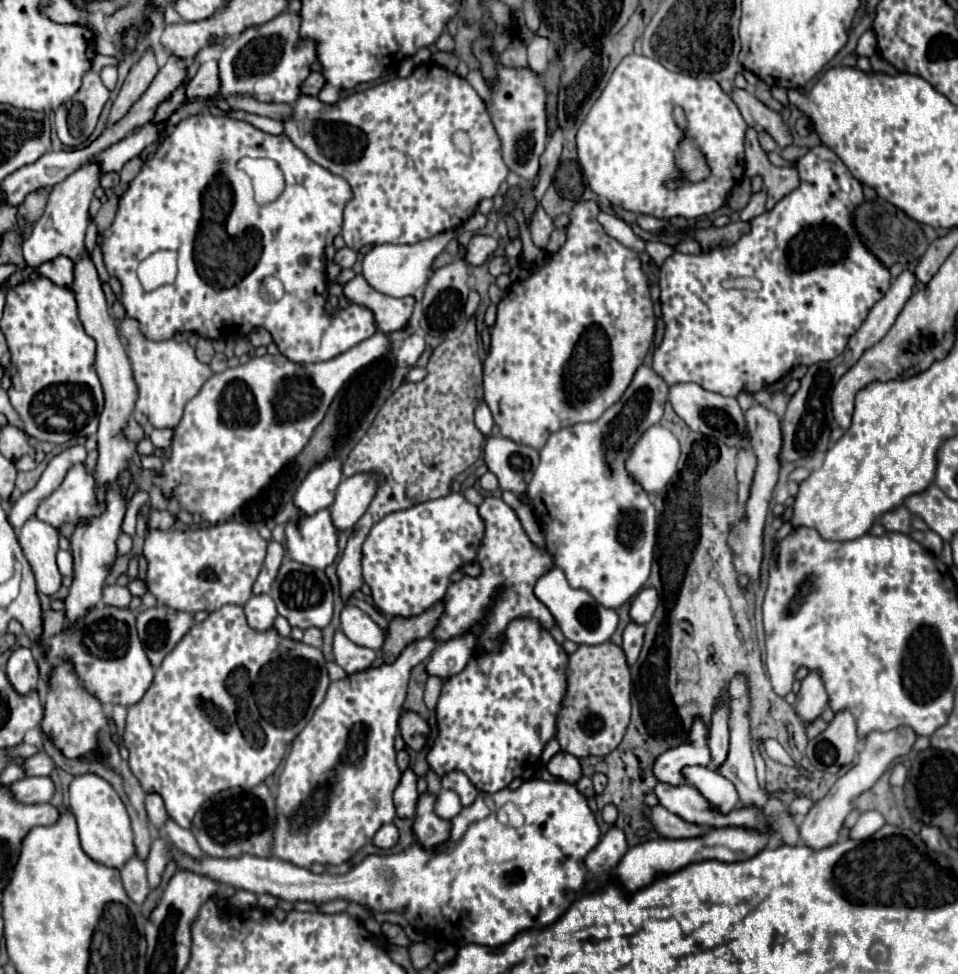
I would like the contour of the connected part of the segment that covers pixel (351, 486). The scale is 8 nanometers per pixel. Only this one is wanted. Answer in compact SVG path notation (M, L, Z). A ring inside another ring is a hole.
M357 473L339 483L335 501L329 507L337 531L347 531L361 519L375 495L375 483L377 475L373 473Z

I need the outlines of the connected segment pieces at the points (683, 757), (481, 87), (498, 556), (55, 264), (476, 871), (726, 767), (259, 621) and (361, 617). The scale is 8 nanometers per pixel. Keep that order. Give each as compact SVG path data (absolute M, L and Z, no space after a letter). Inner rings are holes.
M695 719L691 729L691 743L679 745L675 749L665 751L655 759L653 773L657 781L669 783L669 785L681 785L681 769L687 765L709 765L709 747L707 747L707 729L701 719Z
M471 70L470 76L466 77L468 83L476 90L485 103L491 100L490 90L482 76L481 70Z
M485 497L479 507L479 515L485 523L485 535L477 551L481 573L477 577L465 575L463 579L449 585L443 599L443 617L439 617L439 625L431 631L431 637L435 637L435 641L439 643L445 643L453 637L469 633L477 625L483 625L475 643L475 651L497 653L505 643L503 633L513 619L537 619L547 631L553 631L557 627L551 611L533 593L537 579L549 573L555 563L547 549L537 547L527 537L519 517L507 503L503 503L503 499Z
M55 257L37 267L37 273L51 279L61 287L71 287L73 283L73 261L69 257Z
M525 781L519 789L501 789L497 793L479 793L475 803L463 807L457 817L451 819L449 839L443 845L425 849L419 843L413 843L409 849L393 855L369 855L359 865L355 865L345 875L315 875L305 867L281 861L277 857L251 857L239 855L231 859L221 857L187 857L179 849L171 847L171 859L179 869L193 871L205 877L211 877L217 883L231 885L235 889L245 889L251 893L267 893L285 901L309 901L315 905L345 899L359 905L367 905L373 911L399 911L403 917L425 937L435 937L439 941L451 943L455 947L477 943L485 947L499 947L509 943L517 933L529 929L545 929L553 925L569 905L581 895L585 885L585 855L599 843L601 831L597 827L595 815L591 813L587 799L575 789L575 785L565 781ZM515 801L523 805L519 809L525 815L525 823L519 829L505 827L497 821L497 811L507 803ZM389 867L395 873L393 881L387 881L381 871Z
M737 675L731 681L729 693L731 693L731 711L729 711L729 715L731 715L731 719L729 719L731 747L729 747L727 761L717 771L721 775L725 775L735 785L735 789L739 793L739 807L743 807L743 805L755 805L757 809L763 809L765 807L765 801L767 801L767 795L759 789L759 783L757 783L757 777L755 777L755 763L753 763L751 737L749 737L749 719L747 719L747 713L749 713L749 697L747 697L747 681L745 681L743 675Z
M267 593L253 595L243 605L243 609L245 609L247 621L253 629L265 631L265 629L273 627L273 621L277 617L277 609L275 609L275 601L271 601L271 595L267 595Z
M345 605L341 611L341 631L357 645L371 647L375 651L381 649L383 645L383 631L379 625L359 607L355 605Z

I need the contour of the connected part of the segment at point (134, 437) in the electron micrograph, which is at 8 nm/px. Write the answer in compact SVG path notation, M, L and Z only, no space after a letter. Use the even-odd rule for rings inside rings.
M129 419L127 421L127 427L123 429L123 435L129 439L129 441L133 441L133 443L137 443L137 441L141 441L143 439L143 427L135 421L135 419Z

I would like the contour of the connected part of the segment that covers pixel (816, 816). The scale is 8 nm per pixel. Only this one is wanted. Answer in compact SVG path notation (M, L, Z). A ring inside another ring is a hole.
M899 727L899 729L895 729L895 733L869 733L867 735L867 741L865 741L865 749L859 755L857 765L853 769L849 769L843 777L839 777L835 781L835 785L831 787L831 791L815 805L815 809L811 807L811 811L807 813L805 821L801 823L799 831L801 831L803 843L807 847L815 849L815 851L837 843L839 829L843 827L845 817L851 813L851 801L859 793L871 789L875 785L875 781L893 765L895 757L909 753L911 751L911 745L915 743L915 739L917 739L917 735L915 735L915 731L911 727Z

